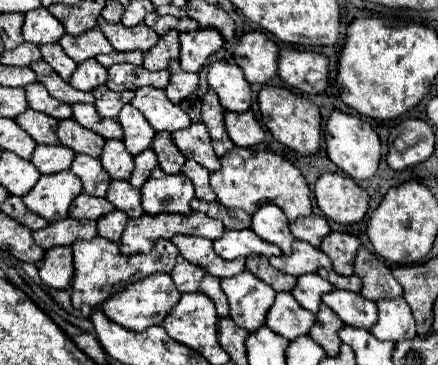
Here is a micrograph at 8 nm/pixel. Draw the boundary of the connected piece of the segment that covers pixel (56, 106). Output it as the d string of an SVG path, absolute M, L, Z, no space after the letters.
M39 82L35 84L27 84L25 88L27 92L27 102L29 102L29 108L37 110L37 112L43 112L43 114L49 114L53 116L55 120L65 120L65 118L71 118L71 106L65 104L65 102L59 102L55 100L47 88Z

